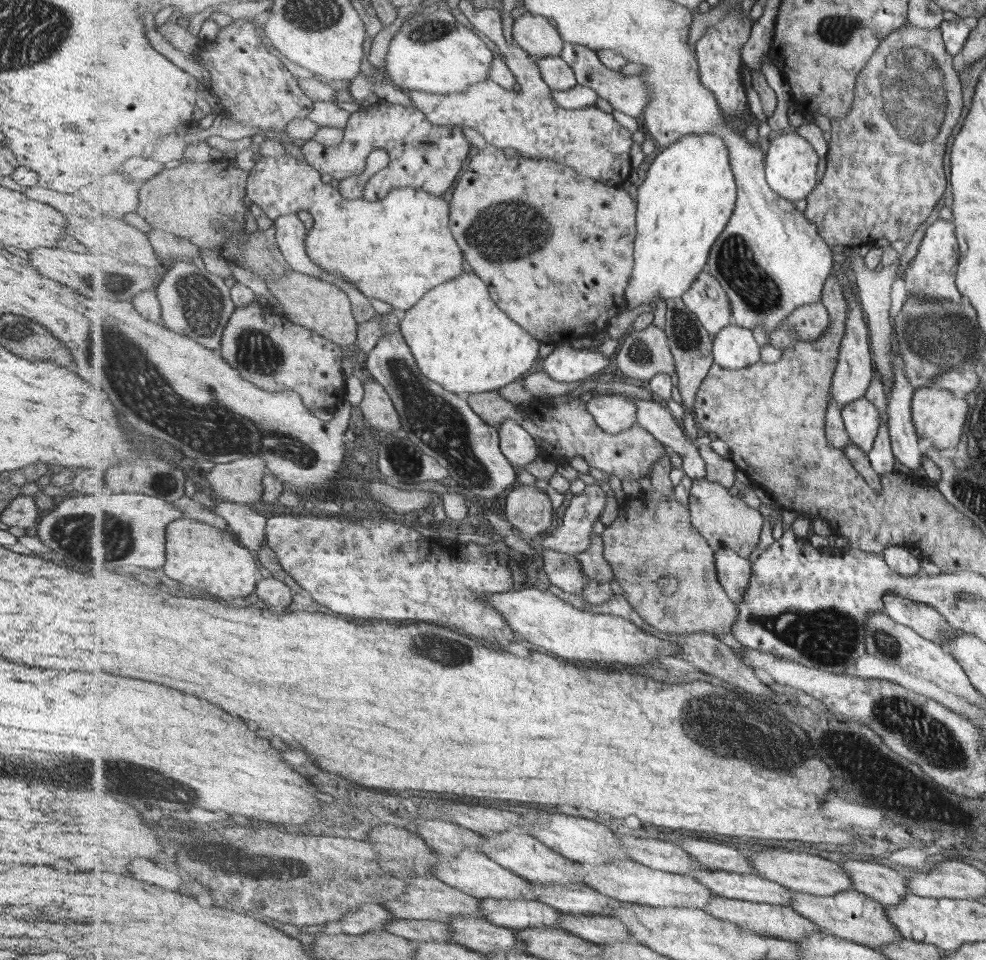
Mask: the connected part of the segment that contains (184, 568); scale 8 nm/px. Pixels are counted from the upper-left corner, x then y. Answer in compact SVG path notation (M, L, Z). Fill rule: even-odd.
M181 518L168 526L166 548L169 552L165 572L187 586L203 588L205 592L224 602L243 602L243 598L255 593L259 566L251 549L239 546L231 530L209 526L201 520Z

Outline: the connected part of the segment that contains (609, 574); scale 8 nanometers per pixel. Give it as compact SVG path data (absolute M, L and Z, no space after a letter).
M593 533L591 546L575 556L578 558L587 577L603 578L605 576L605 580L618 580L614 574L614 569L605 558L602 535Z

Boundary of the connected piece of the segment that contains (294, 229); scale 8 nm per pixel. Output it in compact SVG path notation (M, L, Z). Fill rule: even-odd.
M297 213L281 215L274 222L276 237L283 254L293 271L305 273L320 279L330 279L328 272L315 264L306 249L306 236L309 229Z

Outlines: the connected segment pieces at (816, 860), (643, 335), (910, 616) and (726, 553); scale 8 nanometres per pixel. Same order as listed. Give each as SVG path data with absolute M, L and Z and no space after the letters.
M767 850L767 852L746 852L756 868L756 874L785 885L793 891L817 896L835 896L844 890L854 888L854 880L841 862L833 862L821 855L797 854L783 850Z
M651 325L644 329L633 330L628 337L624 339L621 349L617 355L616 365L625 378L639 379L646 383L656 374L676 372L676 362L672 354L669 337L667 333L657 326Z
M887 593L884 597L885 611L898 624L913 628L917 634L927 640L938 642L946 648L946 642L959 630L949 627L945 619L928 604L905 599L895 593Z
M730 548L716 552L717 571L720 584L733 602L739 604L747 596L747 588L751 584L753 564L747 557L739 556Z

